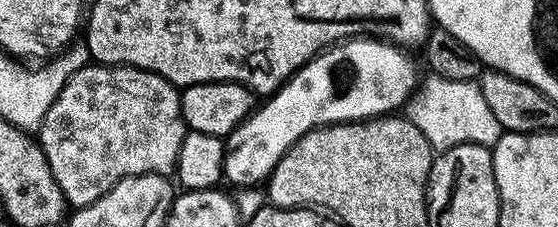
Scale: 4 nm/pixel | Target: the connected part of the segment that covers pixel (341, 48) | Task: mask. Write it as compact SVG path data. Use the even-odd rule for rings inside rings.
M351 38L335 44L324 52L313 56L294 73L273 96L262 105L255 107L234 129L225 137L224 147L226 157L222 163L222 175L228 181L246 188L249 184L258 184L267 179L283 154L290 149L304 134L313 128L325 128L328 124L348 124L360 120L373 120L379 116L394 114L414 96L420 84L418 68L409 51L399 45L391 44L377 38Z

